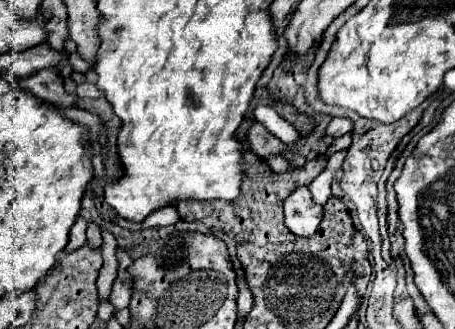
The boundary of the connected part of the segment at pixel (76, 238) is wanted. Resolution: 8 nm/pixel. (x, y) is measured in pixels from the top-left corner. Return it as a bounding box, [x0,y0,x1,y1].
[63,216,89,252]

